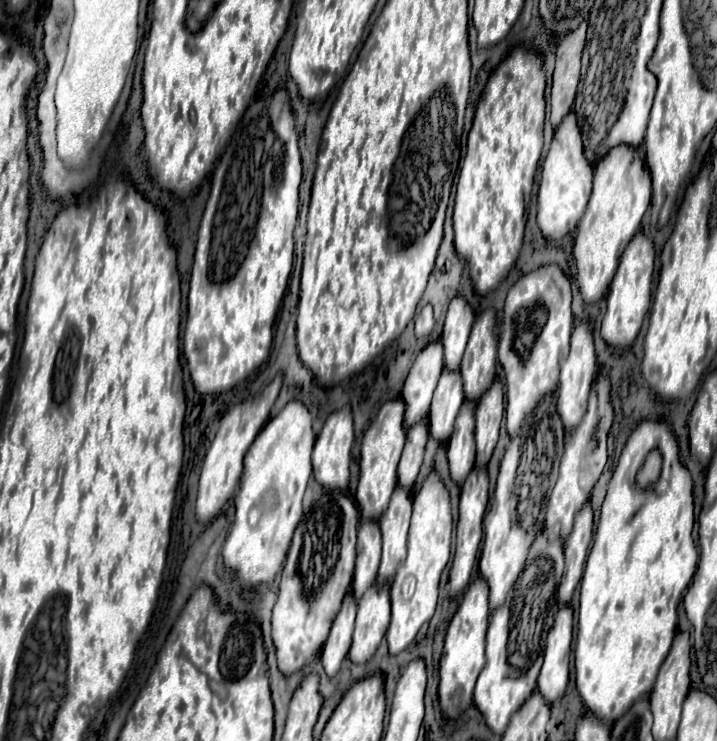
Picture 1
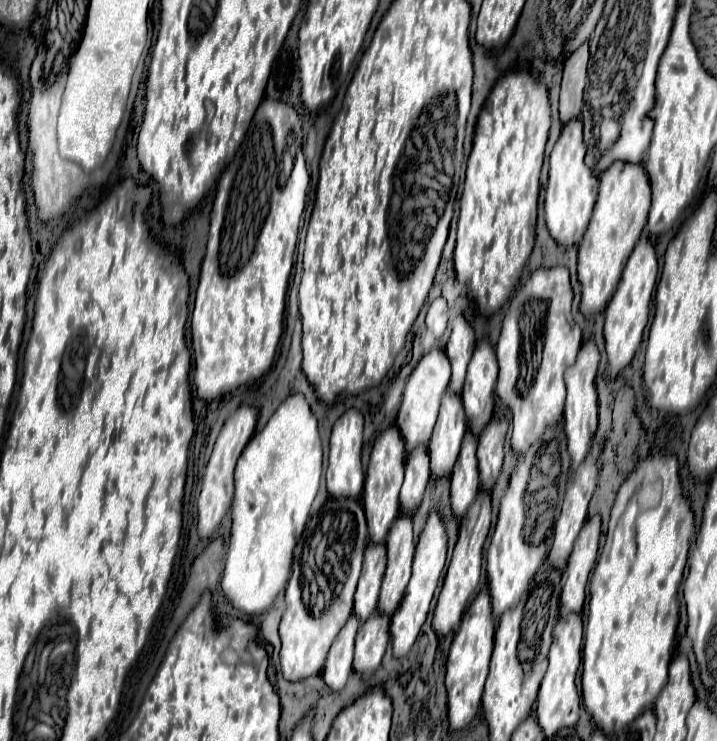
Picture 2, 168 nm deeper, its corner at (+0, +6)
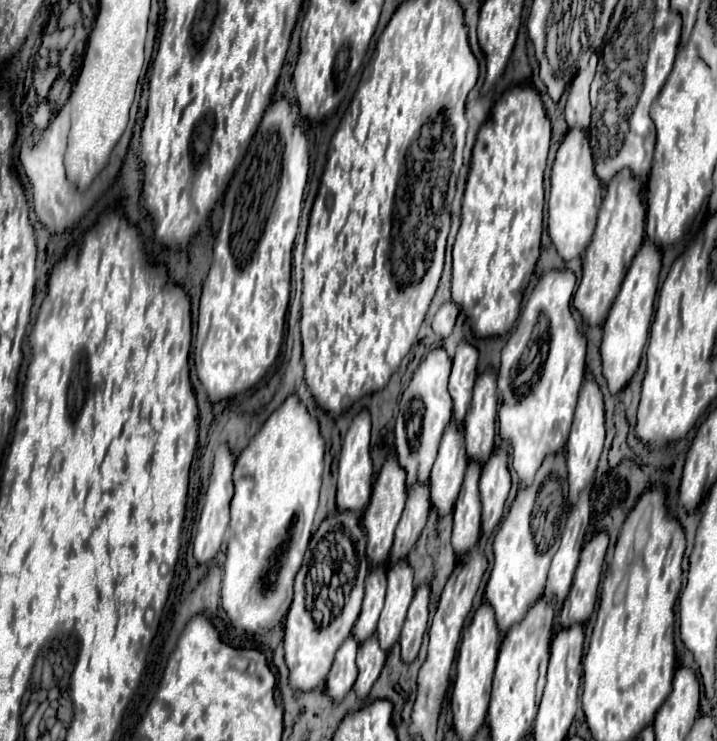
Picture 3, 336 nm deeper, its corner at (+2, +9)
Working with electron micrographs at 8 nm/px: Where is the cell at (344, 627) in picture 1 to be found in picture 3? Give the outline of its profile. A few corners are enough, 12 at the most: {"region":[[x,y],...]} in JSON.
{"region":[[350,635],[336,653],[326,693],[340,703],[358,677],[358,643]]}

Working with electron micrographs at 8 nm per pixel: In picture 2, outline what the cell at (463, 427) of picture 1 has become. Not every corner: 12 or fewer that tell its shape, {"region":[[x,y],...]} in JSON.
{"region":[[464,434],[450,474],[454,516],[460,520],[480,488],[476,436]]}

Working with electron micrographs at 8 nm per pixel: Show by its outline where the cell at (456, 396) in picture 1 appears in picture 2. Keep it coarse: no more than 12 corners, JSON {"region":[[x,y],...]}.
{"region":[[444,392],[432,442],[434,476],[448,476],[468,422],[462,400]]}

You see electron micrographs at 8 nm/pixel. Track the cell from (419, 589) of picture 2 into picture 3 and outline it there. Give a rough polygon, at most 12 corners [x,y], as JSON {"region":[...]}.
{"region":[[418,587],[400,637],[404,663],[418,657],[430,587]]}

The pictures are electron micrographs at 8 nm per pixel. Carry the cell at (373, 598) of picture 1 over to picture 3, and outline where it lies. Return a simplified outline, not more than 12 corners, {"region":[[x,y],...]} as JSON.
{"region":[[378,637],[358,649],[354,691],[366,699],[386,661]]}

